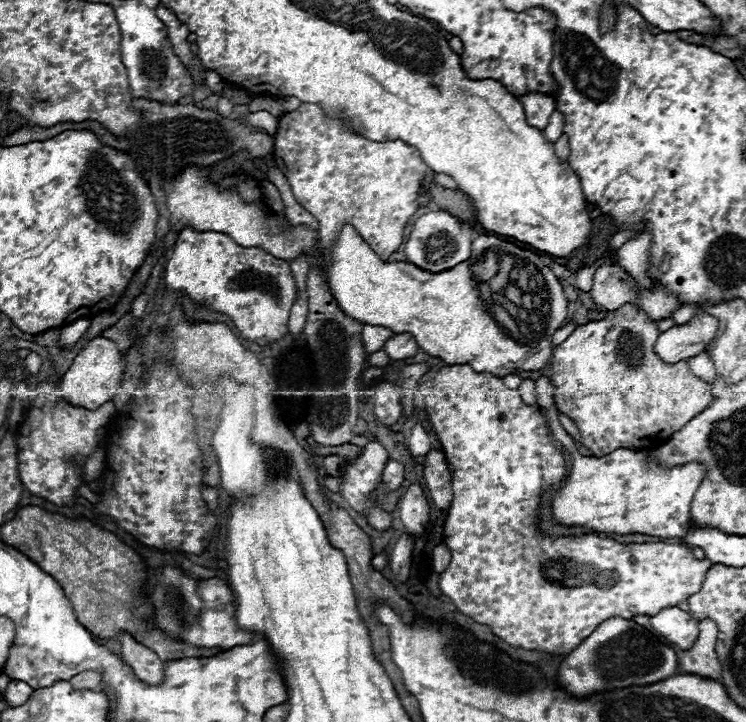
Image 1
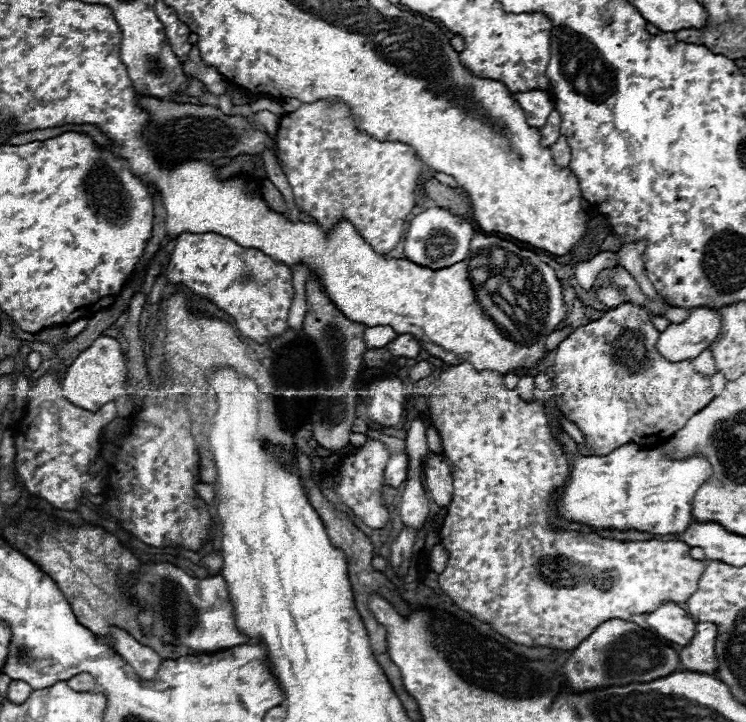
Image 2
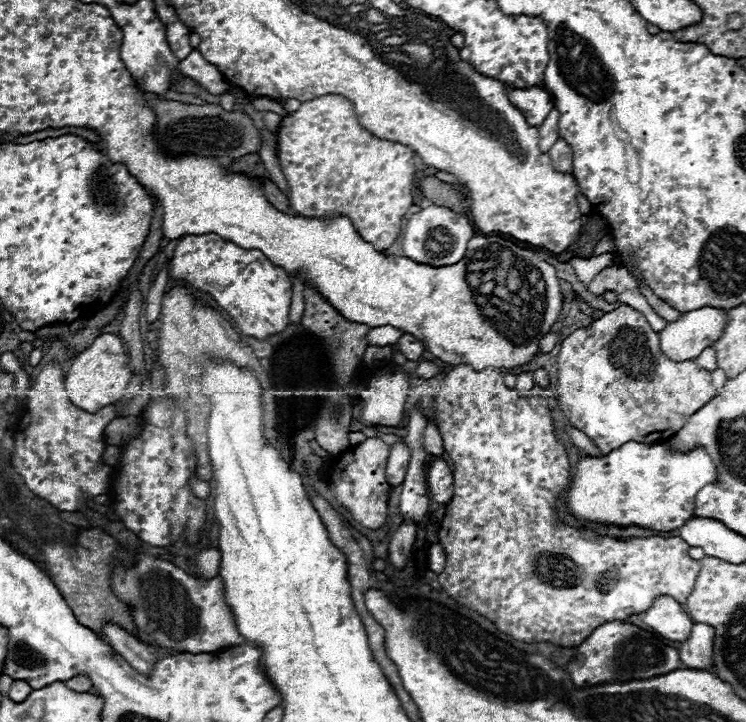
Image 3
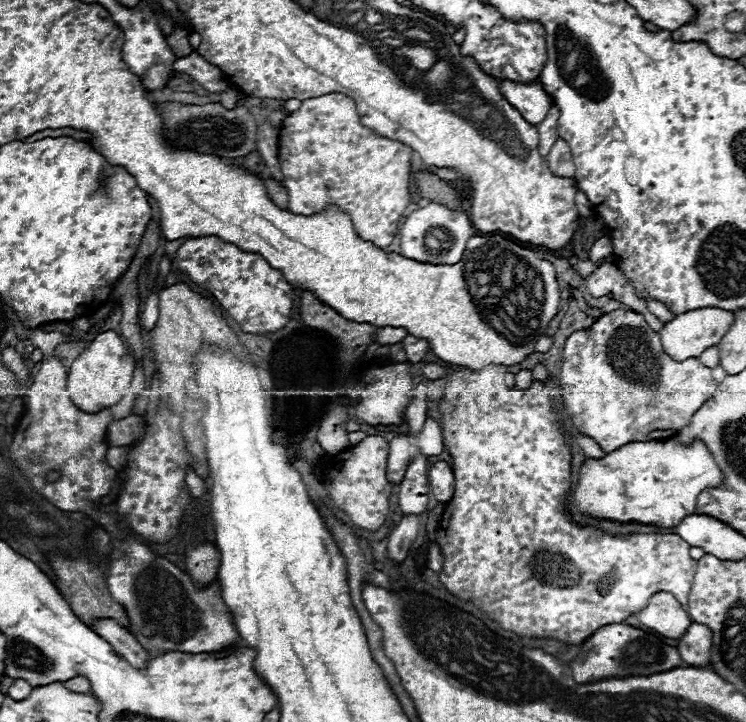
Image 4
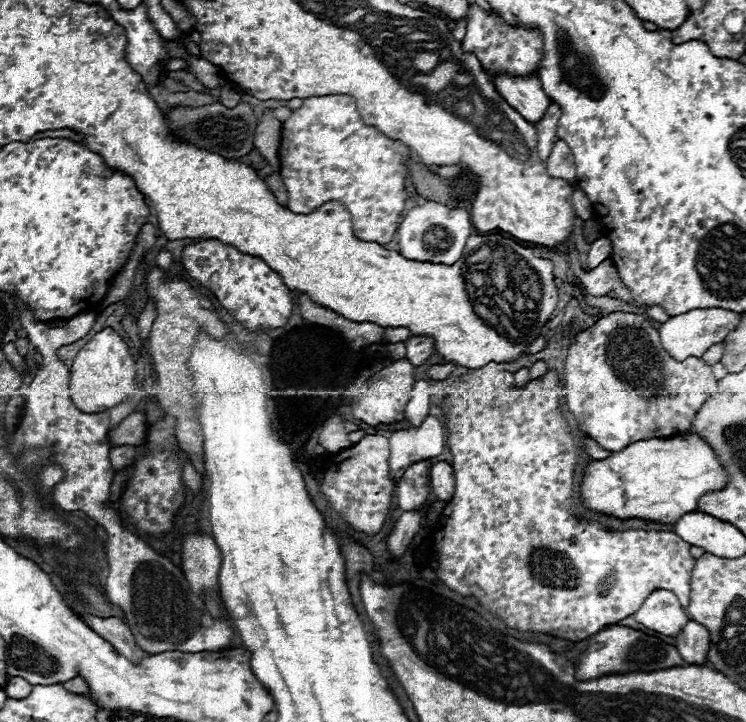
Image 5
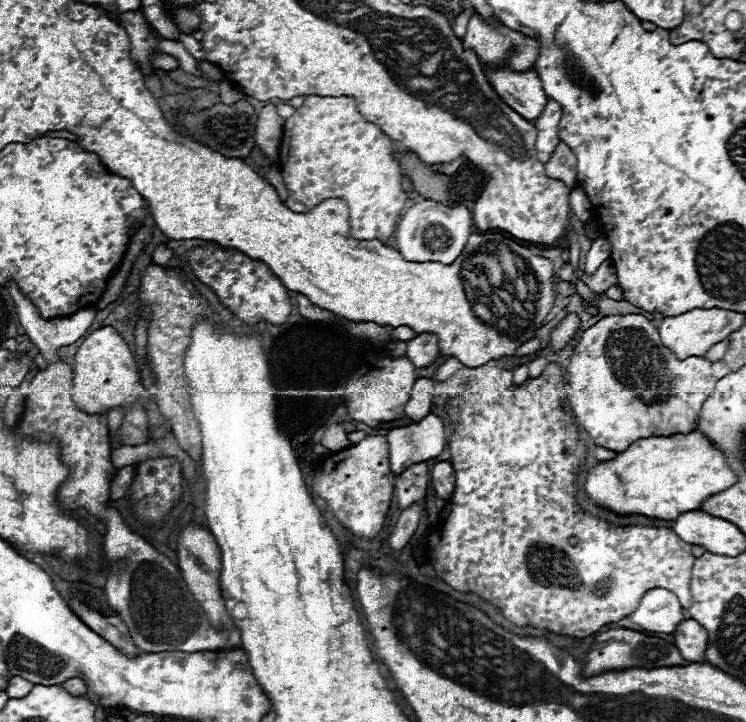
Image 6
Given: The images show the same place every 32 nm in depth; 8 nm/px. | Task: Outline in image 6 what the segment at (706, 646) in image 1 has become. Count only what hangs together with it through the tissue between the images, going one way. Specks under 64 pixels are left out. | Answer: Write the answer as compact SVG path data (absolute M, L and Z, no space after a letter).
M682 620L674 632L674 642L688 662L704 662L708 634L696 620Z

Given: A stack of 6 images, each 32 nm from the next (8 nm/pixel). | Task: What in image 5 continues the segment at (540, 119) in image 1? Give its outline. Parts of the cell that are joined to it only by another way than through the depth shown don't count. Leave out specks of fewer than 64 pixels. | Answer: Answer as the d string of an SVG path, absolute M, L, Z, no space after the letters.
M490 74L490 78L494 80L498 94L528 122L538 122L544 116L550 98L546 96L546 92L542 92L542 84L536 74L530 76Z

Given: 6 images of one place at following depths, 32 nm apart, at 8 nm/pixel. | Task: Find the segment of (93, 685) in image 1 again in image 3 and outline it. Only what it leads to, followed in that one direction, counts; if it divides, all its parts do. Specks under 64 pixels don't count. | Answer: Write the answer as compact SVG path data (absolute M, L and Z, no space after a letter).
M80 674L80 676L76 676L76 678L70 678L70 680L66 680L64 684L66 684L70 690L74 690L74 692L92 692L92 690L94 690L90 678L84 676L84 674Z

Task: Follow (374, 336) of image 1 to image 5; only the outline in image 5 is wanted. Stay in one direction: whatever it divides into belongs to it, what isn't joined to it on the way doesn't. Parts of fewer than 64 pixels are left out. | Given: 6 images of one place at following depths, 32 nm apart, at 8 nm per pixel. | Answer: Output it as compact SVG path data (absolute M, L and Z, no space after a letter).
M400 326L400 328L388 328L386 330L386 340L388 342L404 342L410 336L412 336L412 332L408 328L404 328L404 326Z

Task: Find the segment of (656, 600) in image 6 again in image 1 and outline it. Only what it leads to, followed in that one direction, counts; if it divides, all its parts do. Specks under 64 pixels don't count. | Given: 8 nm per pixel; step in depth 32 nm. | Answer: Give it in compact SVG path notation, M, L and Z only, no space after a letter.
M678 606L662 608L656 616L648 616L648 620L656 632L660 632L682 650L692 648L694 640L698 638L698 620L694 620Z

